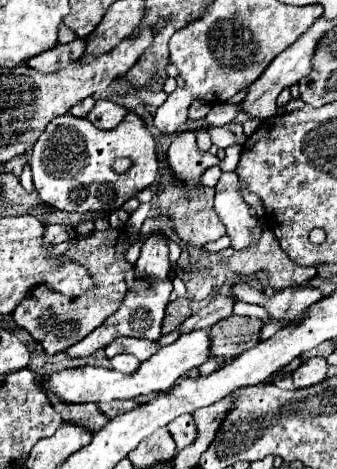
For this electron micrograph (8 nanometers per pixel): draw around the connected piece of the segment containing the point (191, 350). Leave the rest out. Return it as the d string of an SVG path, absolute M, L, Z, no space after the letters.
M197 330L191 334L179 336L173 344L161 348L157 354L151 356L151 360L141 362L139 370L133 374L121 374L109 368L95 368L95 366L81 366L81 368L67 368L57 370L53 374L43 376L43 382L47 382L47 388L55 392L63 402L111 402L117 398L135 398L141 394L155 394L169 390L179 376L189 372L191 368L201 366L209 358L209 336L207 330Z

